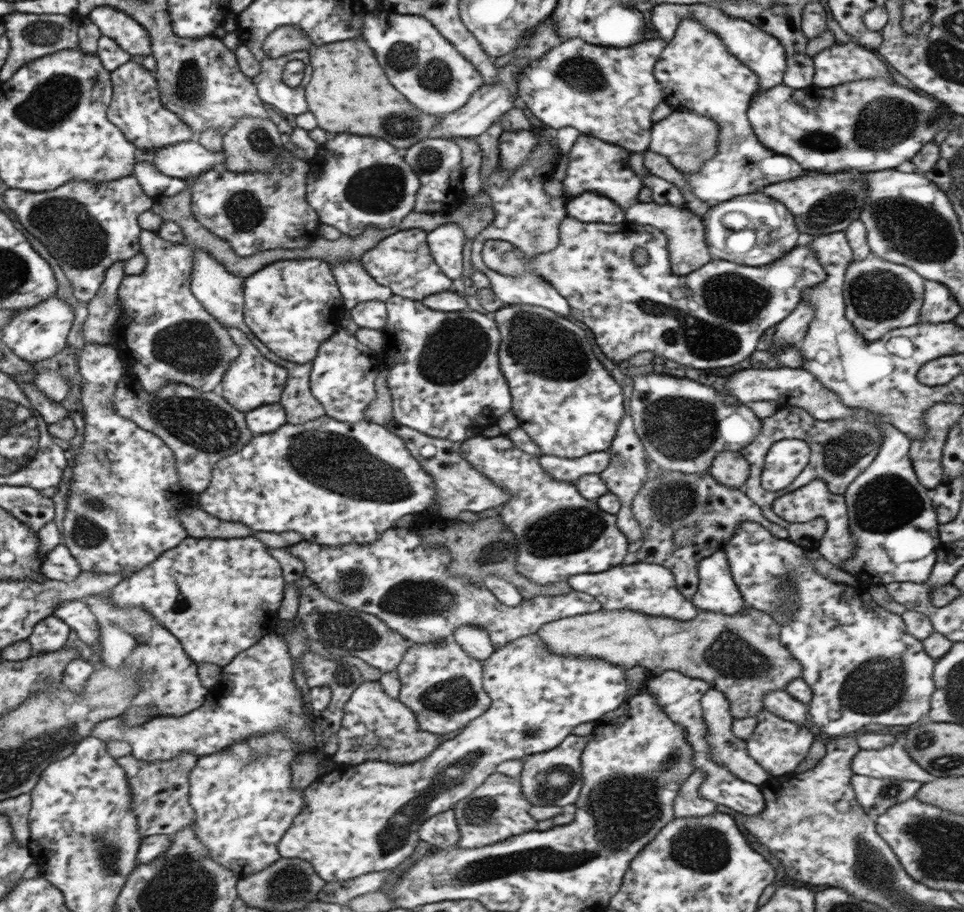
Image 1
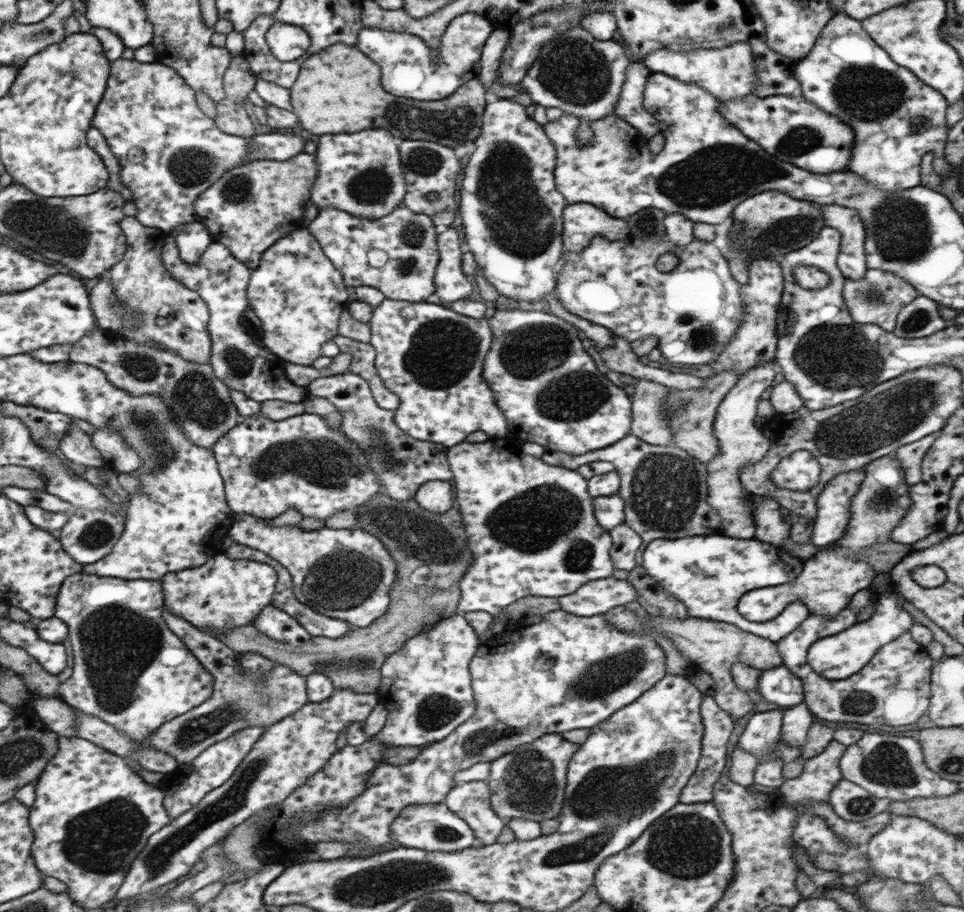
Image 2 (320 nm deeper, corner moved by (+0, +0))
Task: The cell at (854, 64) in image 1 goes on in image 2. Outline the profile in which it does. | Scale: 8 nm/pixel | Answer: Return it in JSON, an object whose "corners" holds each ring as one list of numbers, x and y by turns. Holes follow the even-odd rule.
{"corners":[[835,13,820,31,813,48,794,66,799,95,819,110,836,116,853,130,853,148,845,170,864,178,883,192,905,190,920,181,919,163,925,152,943,154,948,129,945,122,947,101,940,92,915,78,909,70,894,64,889,55,865,33,860,22,844,13]]}

